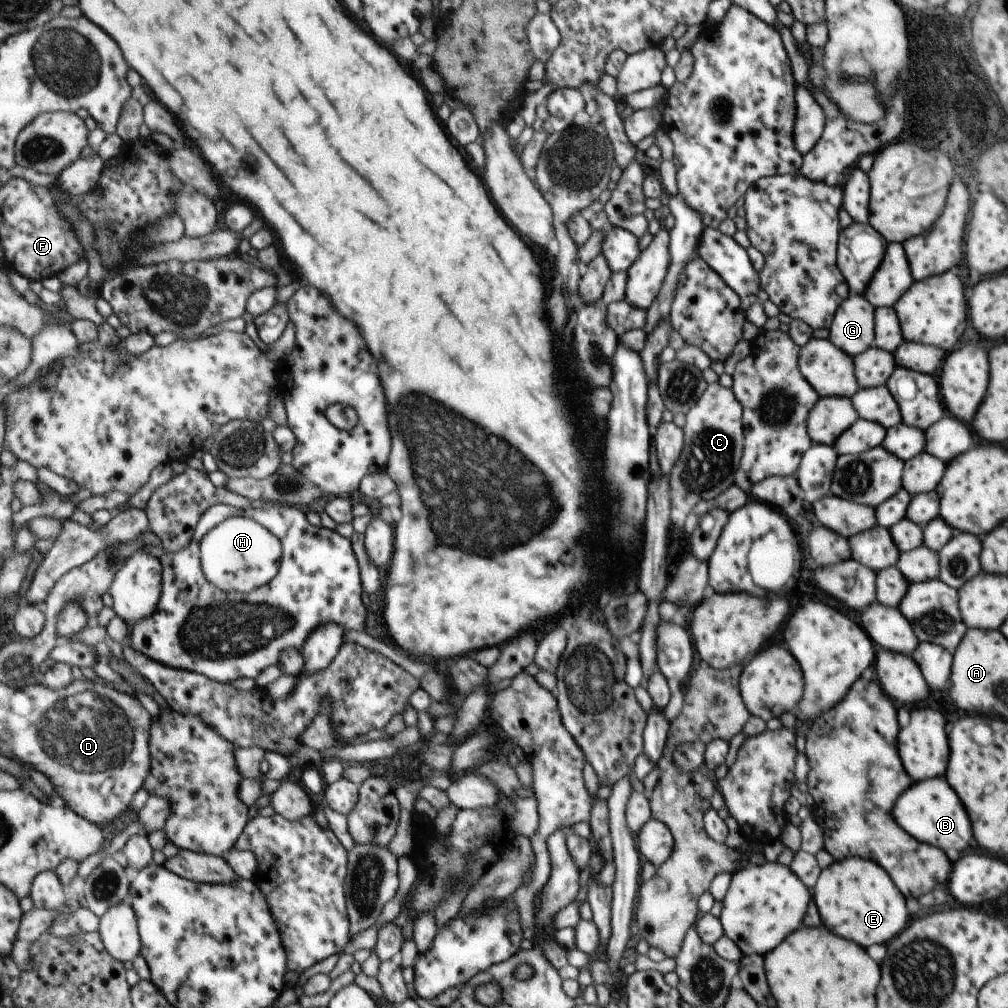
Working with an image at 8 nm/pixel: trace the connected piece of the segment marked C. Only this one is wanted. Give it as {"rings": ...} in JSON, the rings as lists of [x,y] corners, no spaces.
{"rings":[[[717,381],[706,383],[697,402],[684,414],[683,450],[670,472],[670,522],[681,529],[687,514],[698,500],[713,500],[733,484],[742,455],[744,426],[742,406],[732,389],[721,387]]]}

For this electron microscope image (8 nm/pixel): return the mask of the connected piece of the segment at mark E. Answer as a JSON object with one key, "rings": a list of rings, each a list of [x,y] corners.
{"rings":[[[847,857],[833,861],[821,869],[813,887],[812,902],[817,907],[822,925],[829,929],[829,932],[837,932],[837,936],[845,936],[847,940],[853,940],[863,948],[867,948],[869,944],[883,944],[895,934],[899,934],[907,927],[907,910],[903,895],[889,878],[890,876],[876,862],[861,857]]]}

